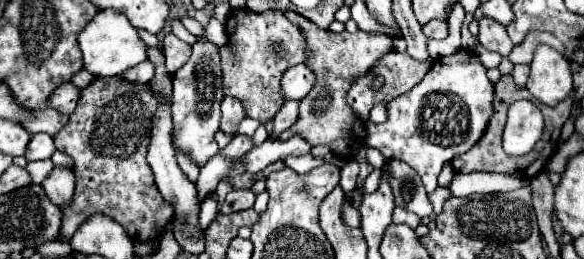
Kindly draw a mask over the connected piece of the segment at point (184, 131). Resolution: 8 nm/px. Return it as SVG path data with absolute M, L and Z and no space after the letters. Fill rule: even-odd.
M204 36L194 42L190 60L172 74L172 122L174 122L174 144L190 154L198 166L206 164L208 158L220 152L214 134L220 124L220 102L224 98L224 84L222 84L222 68L220 68L220 54L218 46L206 40Z

